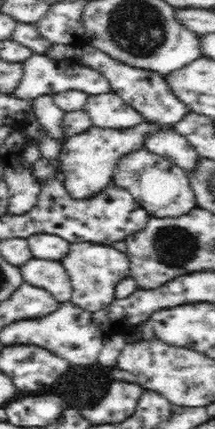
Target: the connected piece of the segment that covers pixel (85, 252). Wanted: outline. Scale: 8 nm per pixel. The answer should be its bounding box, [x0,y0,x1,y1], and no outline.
[61,242,130,313]

